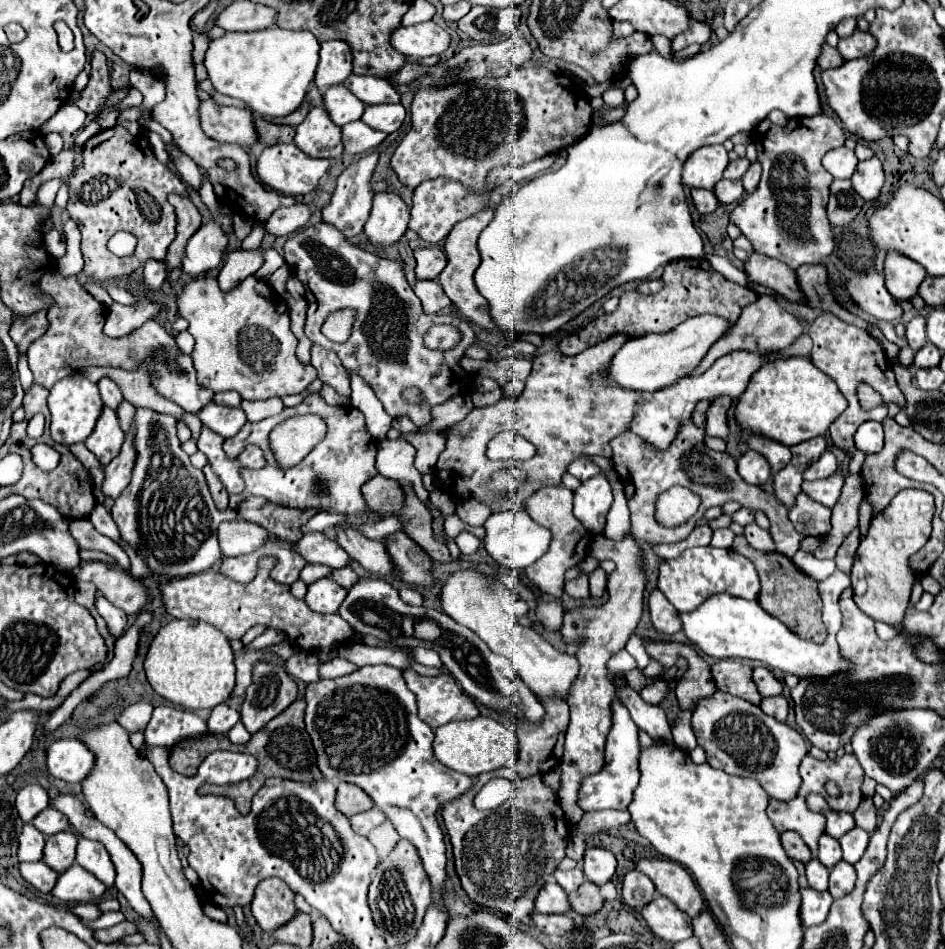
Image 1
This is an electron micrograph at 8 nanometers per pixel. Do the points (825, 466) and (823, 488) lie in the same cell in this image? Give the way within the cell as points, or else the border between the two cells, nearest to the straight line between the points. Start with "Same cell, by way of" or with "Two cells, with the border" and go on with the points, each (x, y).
Two cells, with the border (805, 480), (813, 481), (818, 479), (825, 479), (826, 477), (831, 477), (835, 472), (837, 472)

